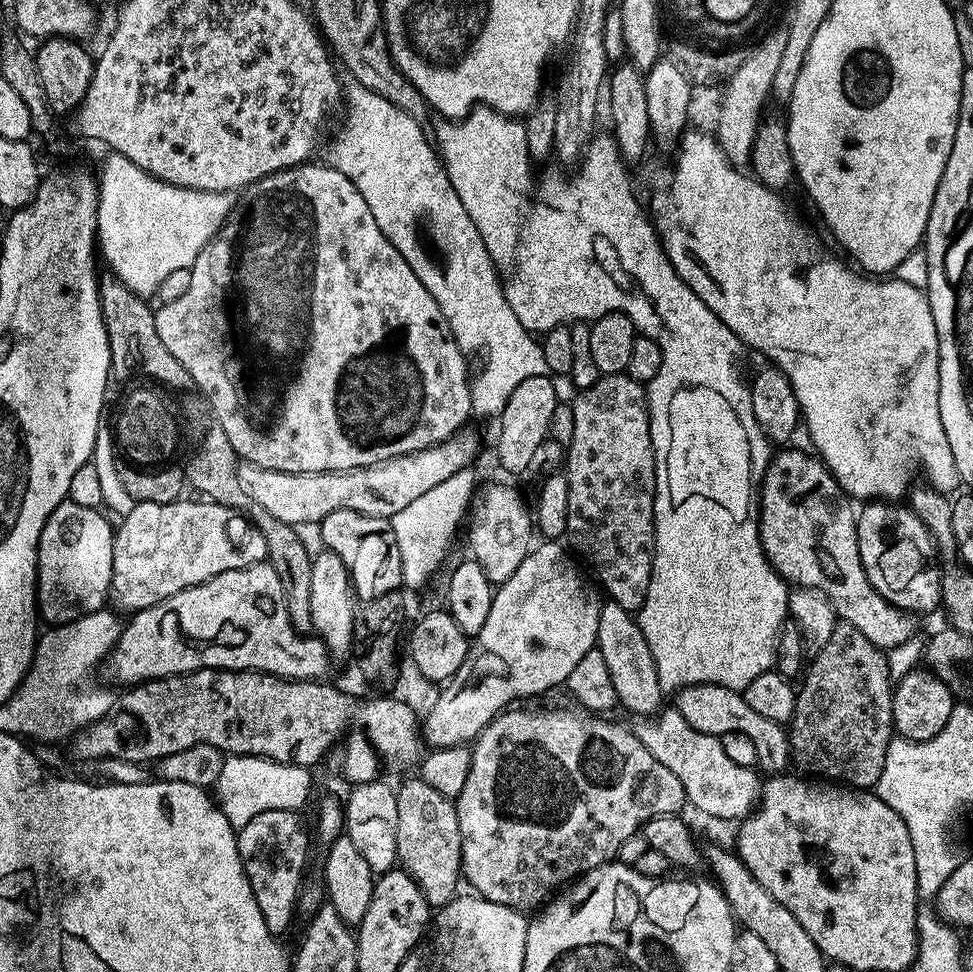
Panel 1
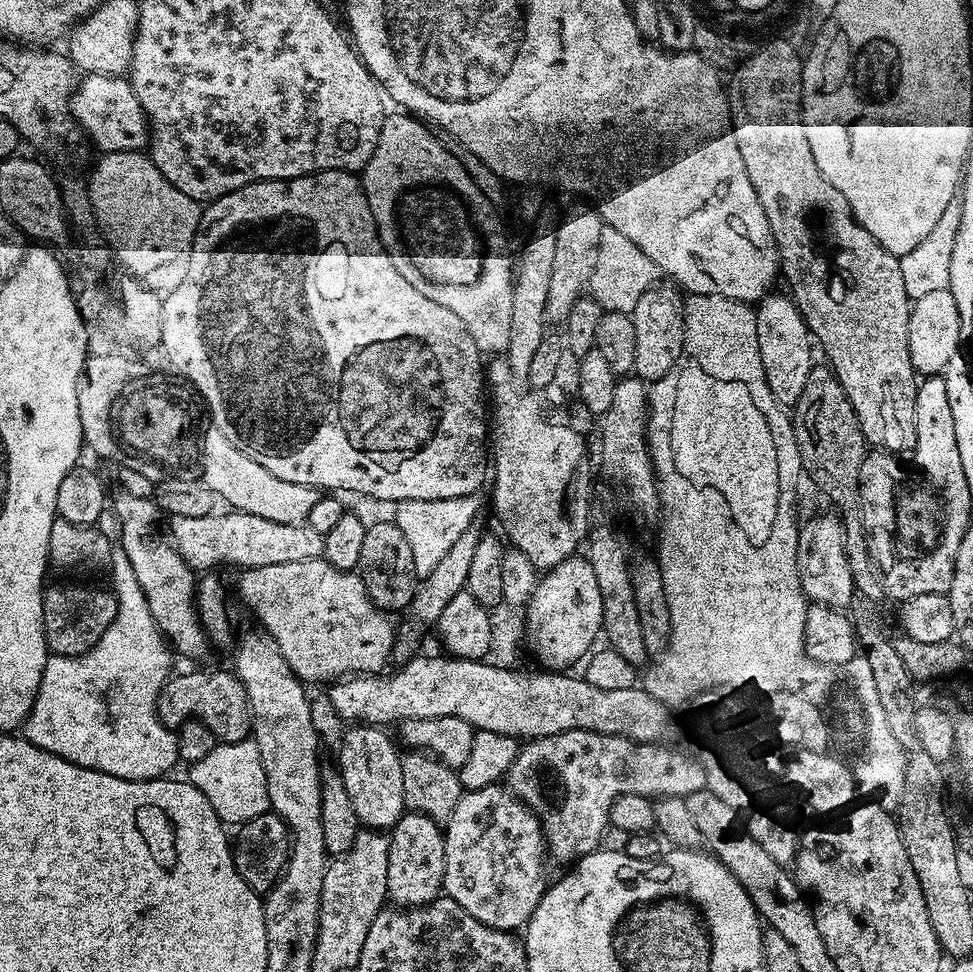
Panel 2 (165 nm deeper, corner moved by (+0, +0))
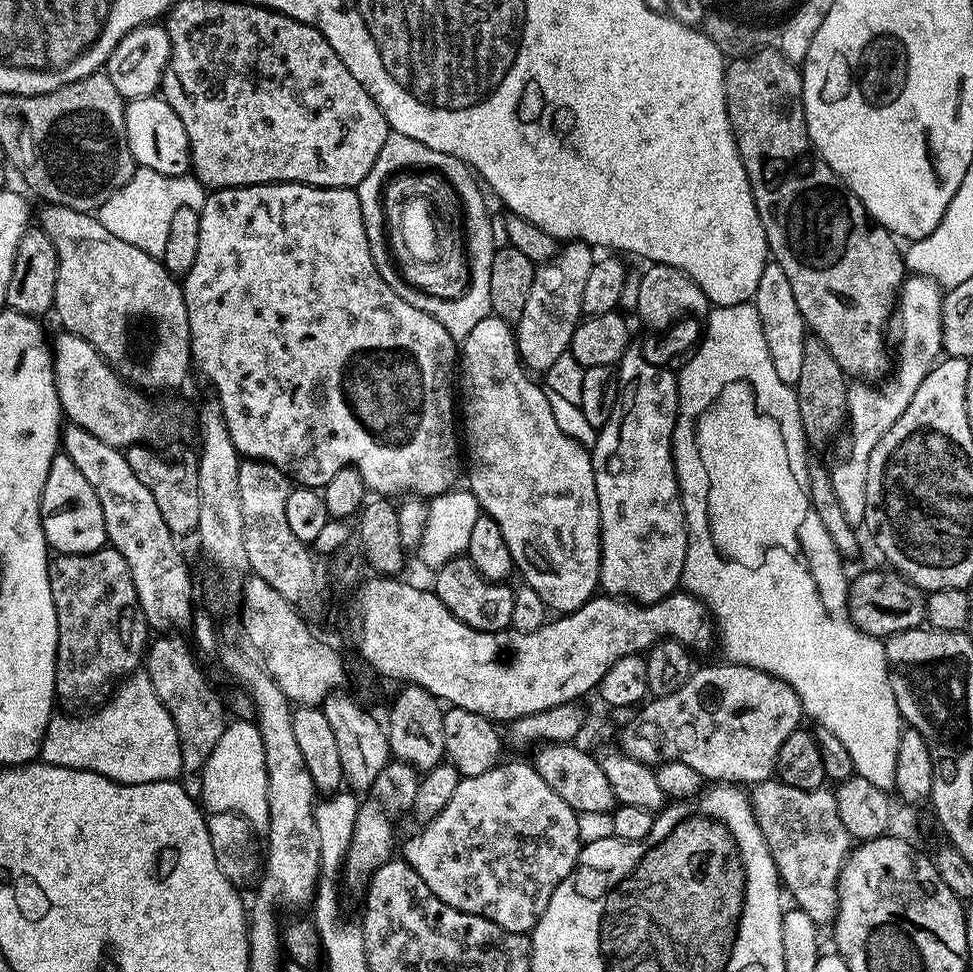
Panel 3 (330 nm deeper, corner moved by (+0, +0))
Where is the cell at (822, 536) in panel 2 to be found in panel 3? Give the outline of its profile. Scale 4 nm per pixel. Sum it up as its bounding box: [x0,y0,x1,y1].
[830,275,944,526]

